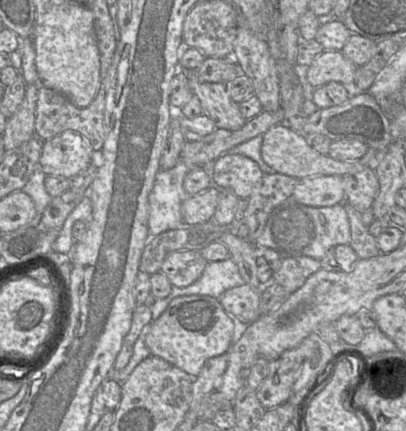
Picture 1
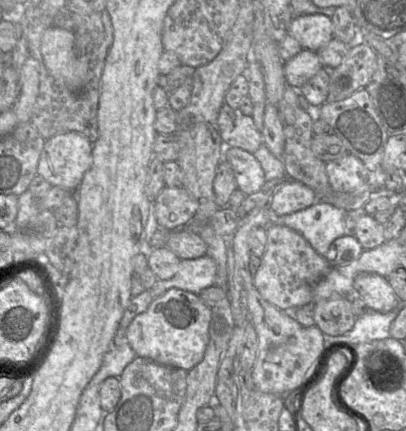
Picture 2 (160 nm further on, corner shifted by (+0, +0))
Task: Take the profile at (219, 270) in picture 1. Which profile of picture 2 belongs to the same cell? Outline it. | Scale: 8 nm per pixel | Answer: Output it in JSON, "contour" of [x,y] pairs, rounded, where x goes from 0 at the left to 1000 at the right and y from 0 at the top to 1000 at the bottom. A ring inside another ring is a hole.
{"contour":[[[512,592],[483,601],[446,601],[436,633],[414,650],[387,647],[369,671],[379,691],[421,668],[490,682],[500,671],[532,661],[532,608]]]}

